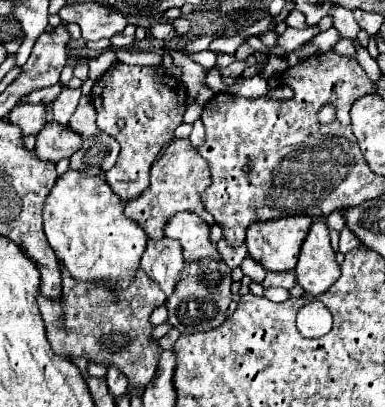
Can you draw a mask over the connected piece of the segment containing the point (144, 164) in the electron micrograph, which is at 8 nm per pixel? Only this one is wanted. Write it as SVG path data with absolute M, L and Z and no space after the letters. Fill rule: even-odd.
M124 63L106 71L92 87L92 103L98 111L96 123L100 131L112 135L122 147L116 165L106 171L108 185L122 201L136 199L150 185L150 167L160 149L174 139L174 129L182 123L186 97L186 87L180 79L176 83L176 77L156 75L152 67ZM120 117L126 119L124 129L116 129L116 121Z

